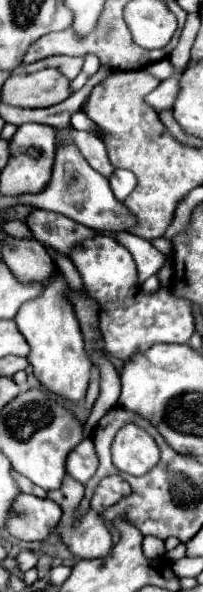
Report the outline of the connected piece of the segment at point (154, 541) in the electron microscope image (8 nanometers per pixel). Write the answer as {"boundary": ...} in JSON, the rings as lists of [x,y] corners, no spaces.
{"boundary":[[[146,536],[142,542],[142,550],[144,550],[146,558],[158,558],[164,554],[164,542],[154,536]]]}

